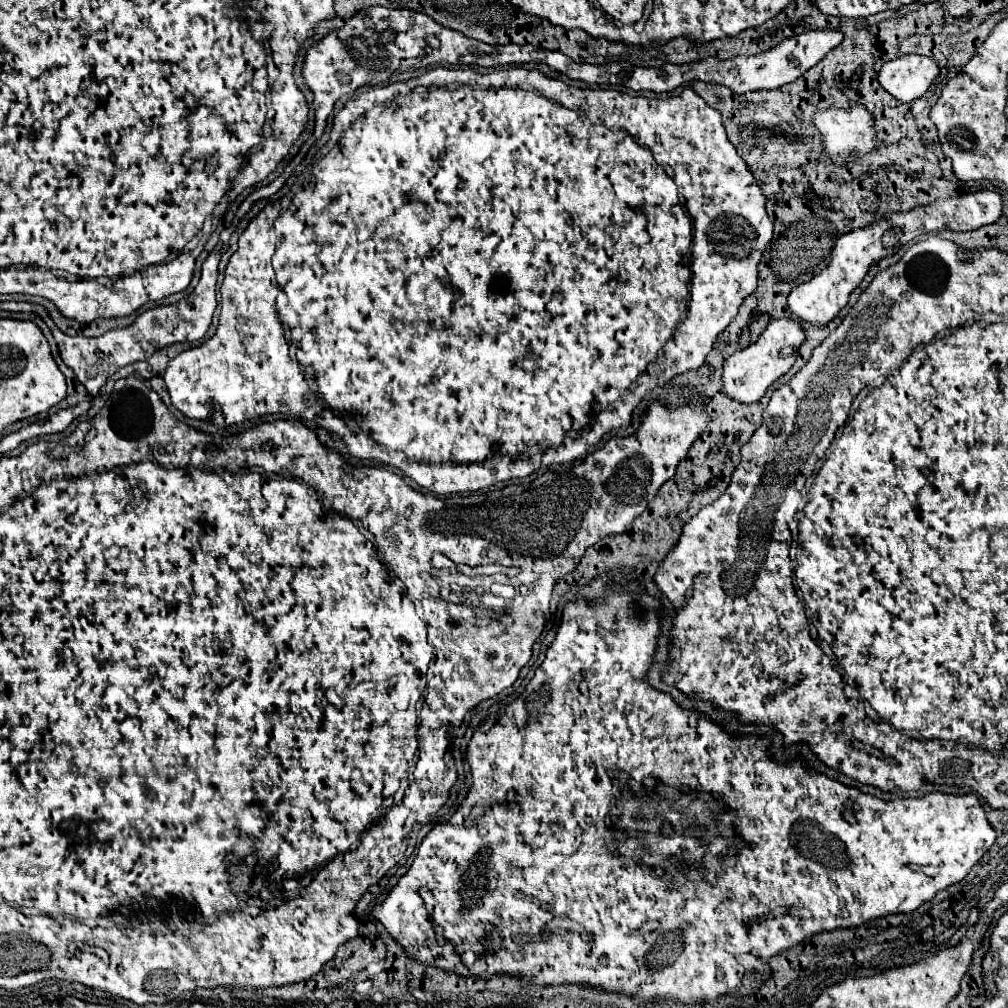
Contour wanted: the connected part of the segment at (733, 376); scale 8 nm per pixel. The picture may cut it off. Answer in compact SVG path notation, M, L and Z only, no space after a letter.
M780 317L780 319L770 321L756 343L752 343L744 351L734 353L732 357L728 357L724 361L722 381L724 381L726 395L730 395L732 399L742 401L742 403L760 401L764 397L766 389L776 379L780 379L782 375L786 375L792 369L796 355L798 355L798 349L804 345L804 341L806 341L806 331L800 321L788 319L788 317Z

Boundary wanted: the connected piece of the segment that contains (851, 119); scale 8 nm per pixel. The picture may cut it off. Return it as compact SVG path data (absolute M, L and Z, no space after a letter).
M862 105L822 111L814 117L814 123L822 133L826 157L864 155L880 145L872 129L872 115Z

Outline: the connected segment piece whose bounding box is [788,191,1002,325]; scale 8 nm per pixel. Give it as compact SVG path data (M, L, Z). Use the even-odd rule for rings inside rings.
M978 191L978 193L938 199L930 205L920 205L910 211L890 213L866 227L854 229L854 231L838 237L838 241L834 245L832 263L818 277L812 277L810 281L794 287L792 293L788 295L788 307L794 313L794 317L798 317L800 321L814 323L814 325L826 325L848 303L850 293L860 285L860 281L864 279L864 275L868 273L872 263L880 261L882 257L894 255L900 247L908 245L912 239L916 239L924 233L934 233L934 231L942 231L942 229L950 229L950 231L980 229L984 225L996 223L1000 219L1000 215L1002 215L1002 199L994 191Z

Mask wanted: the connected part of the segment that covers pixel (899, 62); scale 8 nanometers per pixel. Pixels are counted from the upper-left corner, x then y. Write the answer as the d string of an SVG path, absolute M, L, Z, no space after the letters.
M902 55L886 63L878 73L878 83L902 103L922 97L932 85L940 67L934 59L922 55Z

